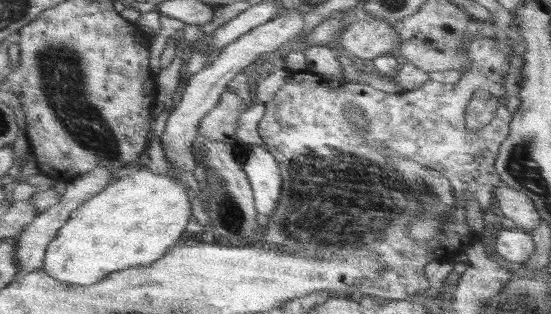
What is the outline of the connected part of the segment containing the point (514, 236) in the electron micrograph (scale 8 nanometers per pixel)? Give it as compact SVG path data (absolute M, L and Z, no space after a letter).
M502 228L497 232L496 254L507 264L518 267L526 262L535 251L531 234L520 228Z

